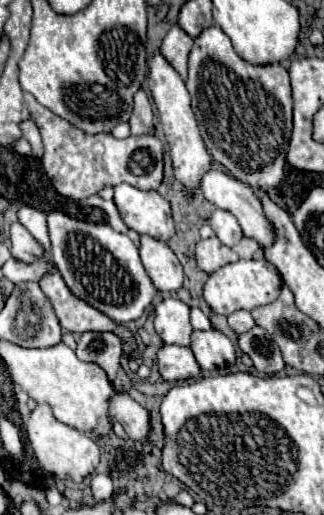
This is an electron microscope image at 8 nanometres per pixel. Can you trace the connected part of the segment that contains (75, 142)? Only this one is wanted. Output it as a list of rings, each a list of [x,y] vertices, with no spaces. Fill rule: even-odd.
[[[24,94],[24,104],[42,134],[42,166],[46,170],[46,176],[62,196],[68,196],[72,200],[86,200],[88,196],[98,194],[104,186],[118,186],[122,182],[128,182],[140,190],[156,190],[160,186],[164,178],[164,144],[156,136],[142,134],[120,140],[110,132],[88,134],[38,104],[30,94]],[[138,150],[146,152],[148,156],[134,160],[134,152]]]

